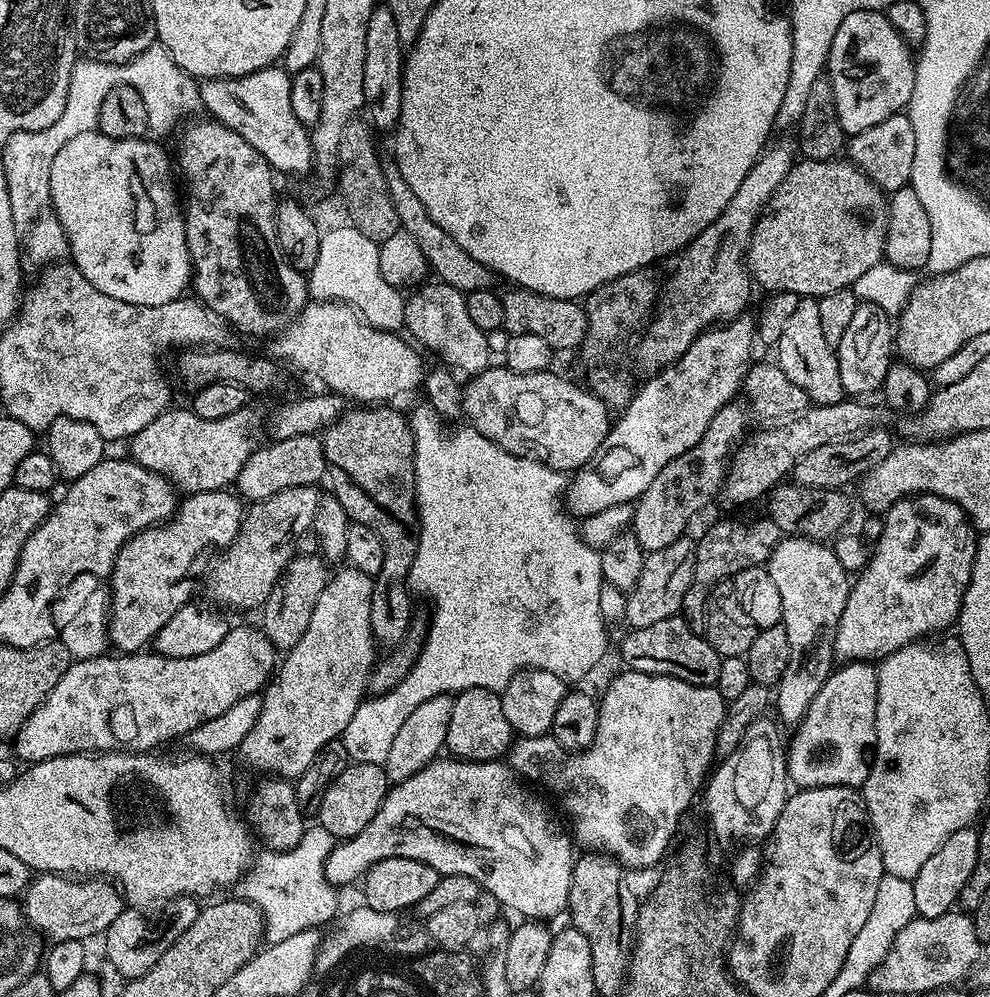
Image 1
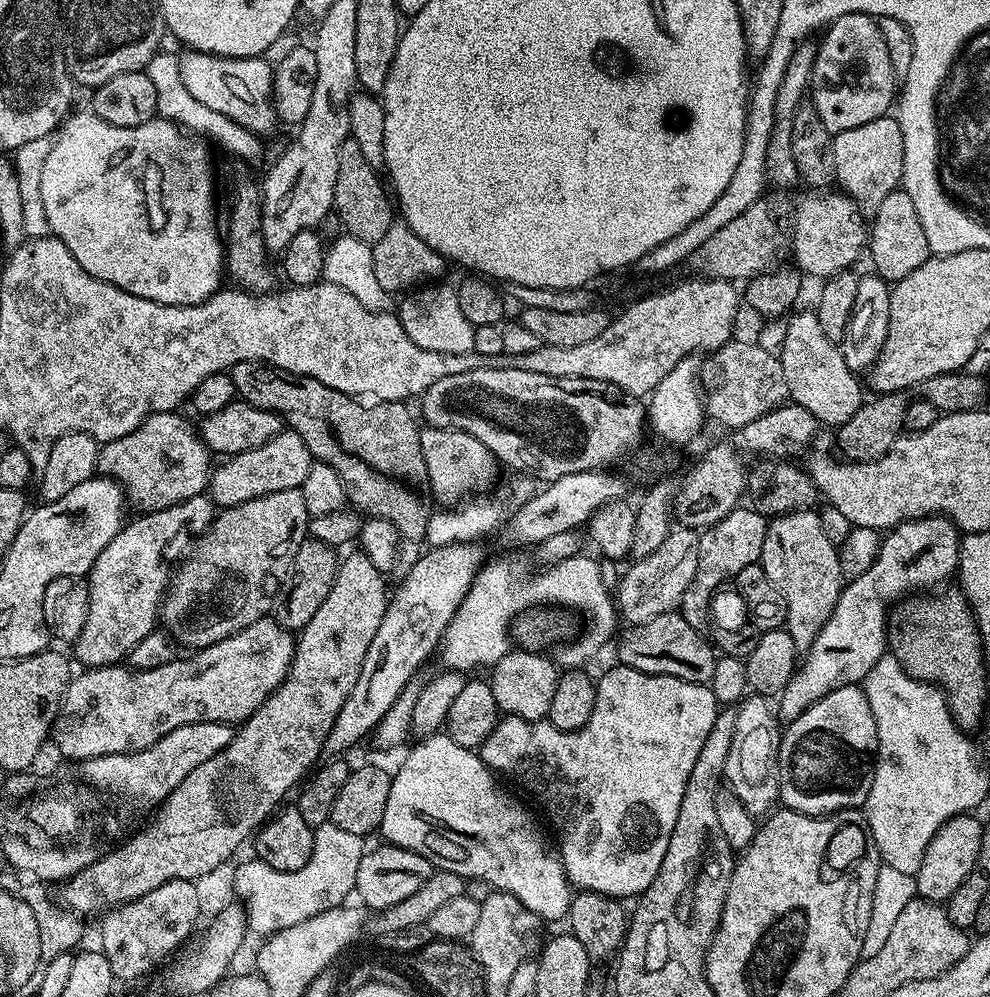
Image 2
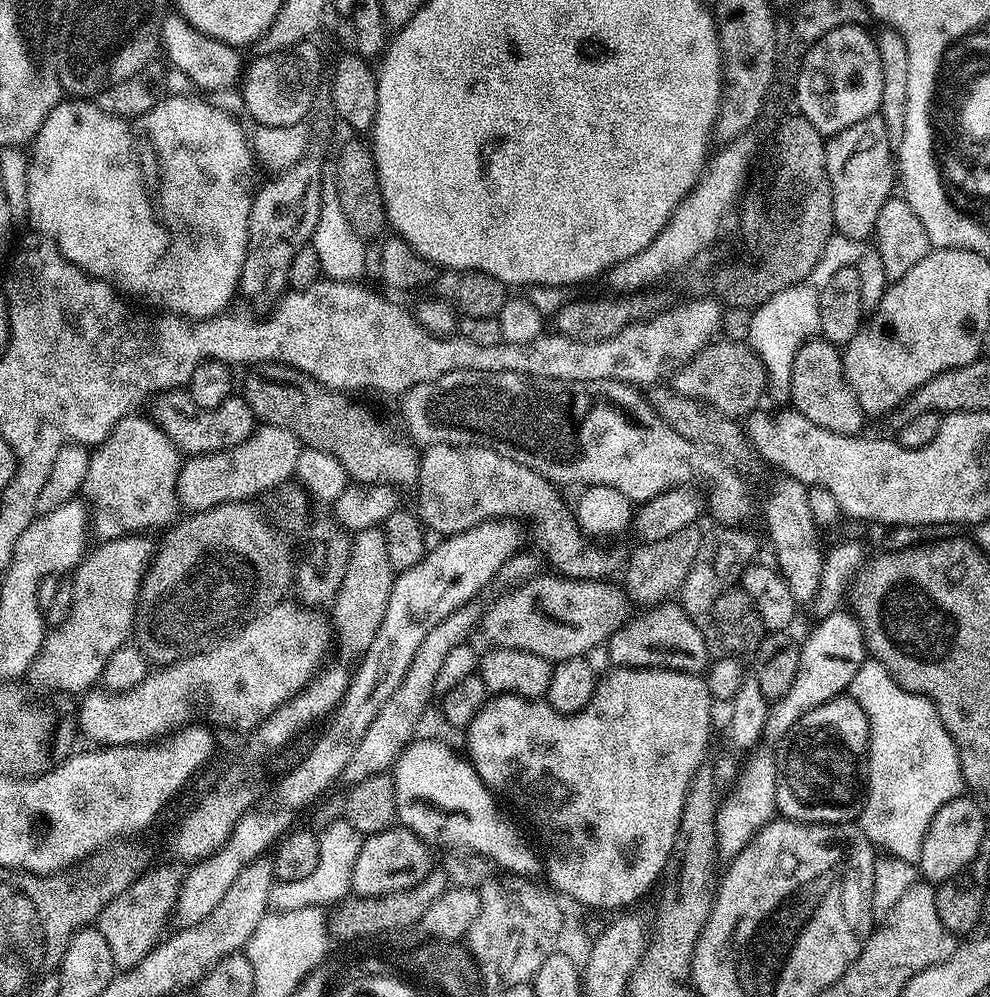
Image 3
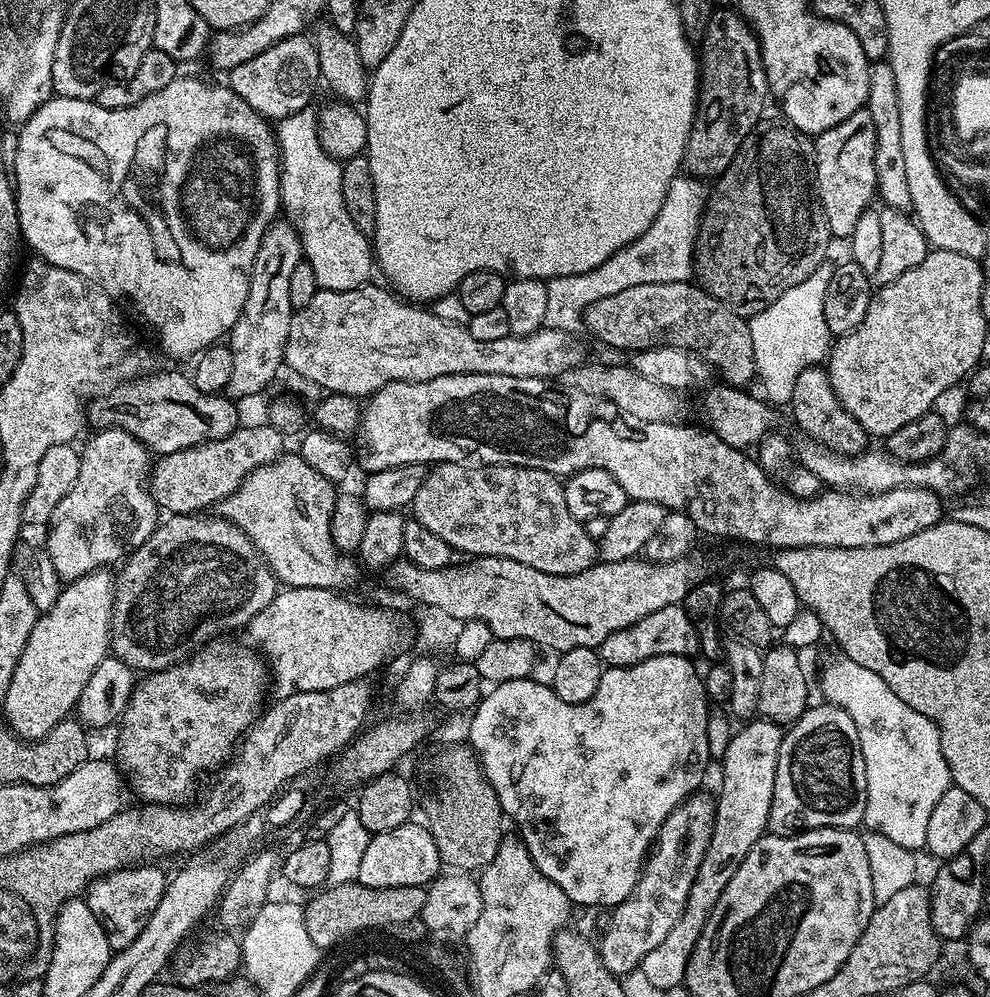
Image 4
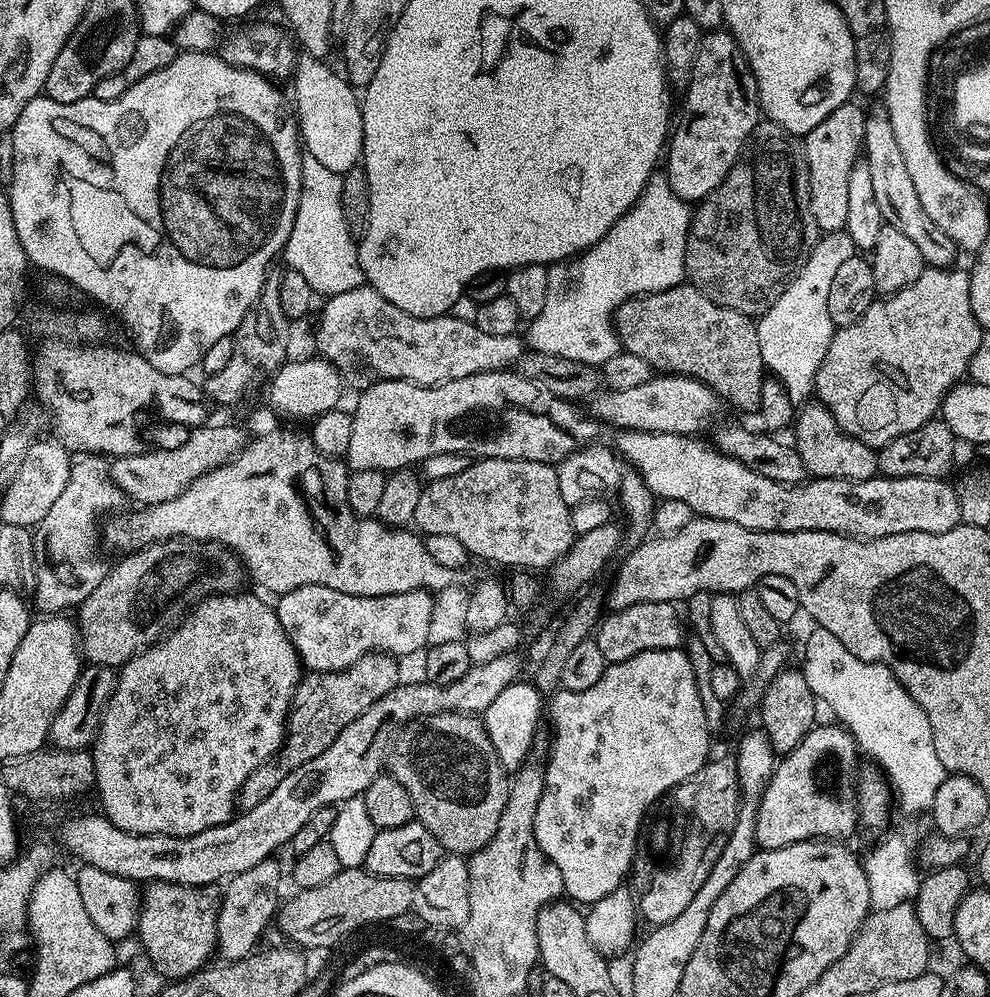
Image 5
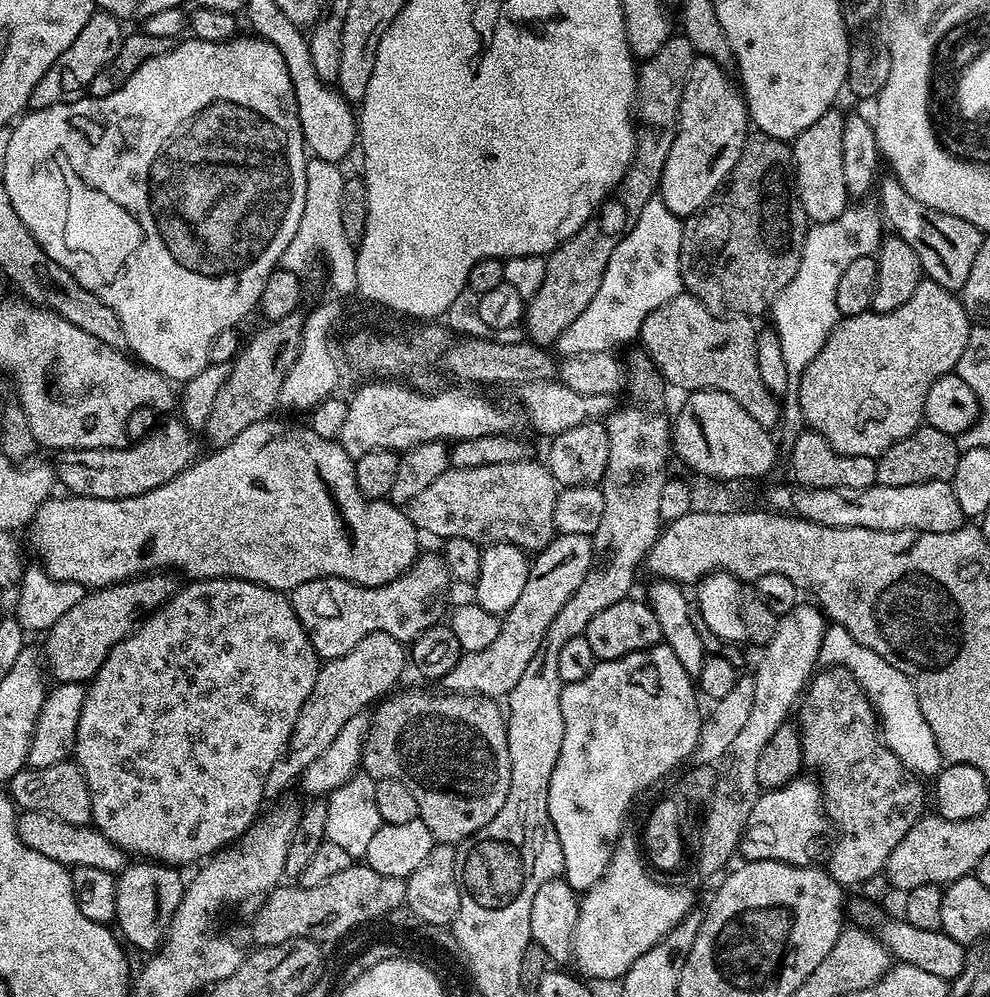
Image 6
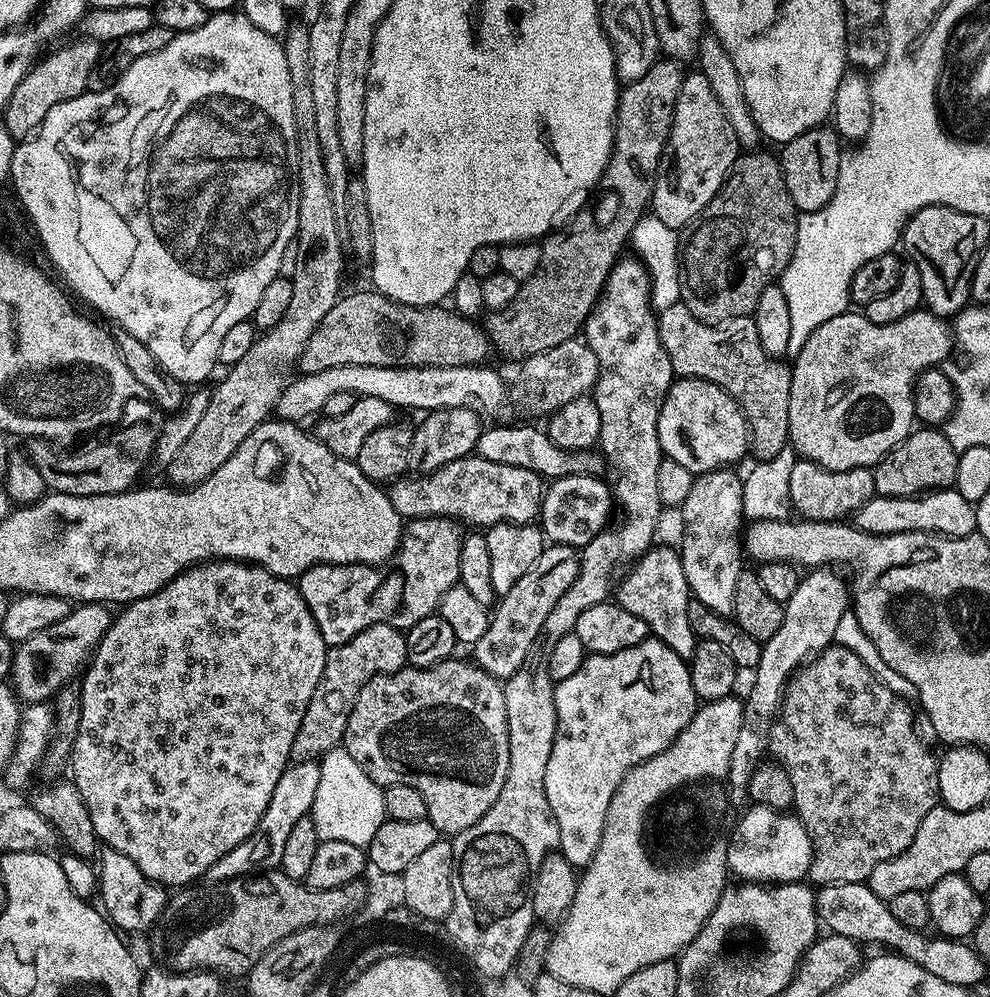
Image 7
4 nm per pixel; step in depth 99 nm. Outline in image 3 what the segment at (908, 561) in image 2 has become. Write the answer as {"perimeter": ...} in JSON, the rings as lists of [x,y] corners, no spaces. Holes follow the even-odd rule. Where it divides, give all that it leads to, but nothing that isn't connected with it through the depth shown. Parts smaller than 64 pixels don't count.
{"perimeter":[[[844,610],[829,611],[832,613],[808,637],[803,637],[800,645],[798,674],[794,674],[794,686],[786,690],[782,699],[771,701],[764,727],[765,737],[787,737],[799,724],[801,718],[810,714],[810,710],[822,706],[835,696],[847,693],[854,674],[858,674],[858,670],[864,664],[866,649],[864,647],[864,628],[860,625],[859,620],[851,611],[840,611]]]}

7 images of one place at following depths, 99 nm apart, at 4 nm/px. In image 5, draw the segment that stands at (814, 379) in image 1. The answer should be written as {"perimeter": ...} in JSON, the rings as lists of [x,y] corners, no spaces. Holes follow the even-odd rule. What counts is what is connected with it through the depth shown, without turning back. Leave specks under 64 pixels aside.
{"perimeter":[[[808,402],[795,413],[794,433],[796,440],[794,446],[804,463],[805,473],[809,477],[838,478],[839,480],[869,480],[877,475],[876,453],[877,449],[858,442],[850,434],[846,434],[834,422],[834,416],[826,405],[819,402]]]}

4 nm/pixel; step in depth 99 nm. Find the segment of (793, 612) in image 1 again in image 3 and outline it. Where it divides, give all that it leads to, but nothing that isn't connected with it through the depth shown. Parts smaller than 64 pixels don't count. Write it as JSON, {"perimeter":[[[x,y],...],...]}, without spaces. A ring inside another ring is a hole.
{"perimeter":[[[781,475],[772,484],[772,497],[764,504],[764,520],[768,523],[768,540],[776,551],[775,567],[779,568],[790,594],[794,594],[797,605],[811,605],[822,582],[825,549],[820,549],[820,536],[814,514],[810,510],[808,488],[794,478]]]}

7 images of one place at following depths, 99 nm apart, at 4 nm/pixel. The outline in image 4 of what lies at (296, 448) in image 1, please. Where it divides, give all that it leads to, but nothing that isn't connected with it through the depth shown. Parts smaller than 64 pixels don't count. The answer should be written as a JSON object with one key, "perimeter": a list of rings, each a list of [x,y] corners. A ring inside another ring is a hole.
{"perimeter":[[[267,422],[253,428],[237,426],[226,438],[207,440],[204,444],[159,457],[150,468],[150,491],[157,509],[168,514],[196,514],[219,505],[248,475],[263,464],[274,462],[285,451],[286,436]]]}

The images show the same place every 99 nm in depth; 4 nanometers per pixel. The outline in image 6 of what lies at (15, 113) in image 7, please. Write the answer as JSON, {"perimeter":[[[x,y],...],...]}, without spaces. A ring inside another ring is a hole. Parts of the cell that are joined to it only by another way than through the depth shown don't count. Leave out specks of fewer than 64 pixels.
{"perimeter":[[[99,10],[93,12],[90,22],[82,26],[82,34],[78,34],[78,38],[70,42],[69,48],[62,50],[54,66],[50,66],[50,70],[42,74],[42,82],[38,82],[38,86],[34,86],[30,94],[28,108],[49,108],[85,99],[90,82],[94,82],[94,74],[98,74],[98,70],[102,70],[102,66],[106,66],[106,62],[110,62],[110,58],[114,58],[114,54],[118,54],[122,46],[126,32],[120,28],[123,28],[121,21],[110,13]]]}

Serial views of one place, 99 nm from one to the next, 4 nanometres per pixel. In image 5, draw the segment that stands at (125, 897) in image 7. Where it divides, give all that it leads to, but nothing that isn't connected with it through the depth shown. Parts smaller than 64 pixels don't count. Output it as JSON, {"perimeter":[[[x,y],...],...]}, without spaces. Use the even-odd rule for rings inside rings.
{"perimeter":[[[153,880],[143,889],[140,898],[140,916],[136,919],[135,935],[138,937],[143,955],[165,977],[165,981],[184,980],[209,963],[216,952],[216,913],[217,905],[204,897],[205,893],[186,884],[171,884]]]}

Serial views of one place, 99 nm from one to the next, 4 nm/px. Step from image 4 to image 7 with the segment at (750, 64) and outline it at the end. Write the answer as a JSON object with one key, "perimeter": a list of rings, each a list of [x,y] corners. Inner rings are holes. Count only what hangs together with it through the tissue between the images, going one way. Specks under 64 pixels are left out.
{"perimeter":[[[689,71],[678,90],[670,138],[666,142],[666,150],[660,159],[660,169],[652,191],[651,211],[658,218],[662,218],[662,222],[666,222],[666,226],[671,228],[680,230],[691,225],[698,213],[718,194],[718,190],[724,185],[724,179],[727,178],[729,170],[732,169],[741,152],[734,126],[730,126],[730,122],[726,122],[726,114],[722,114],[722,106],[714,94],[710,82],[706,82],[703,72]]]}

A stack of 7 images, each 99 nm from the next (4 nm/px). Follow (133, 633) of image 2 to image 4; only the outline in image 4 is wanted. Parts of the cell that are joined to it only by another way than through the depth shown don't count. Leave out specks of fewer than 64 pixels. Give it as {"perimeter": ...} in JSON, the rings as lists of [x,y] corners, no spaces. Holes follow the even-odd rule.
{"perimeter":[[[100,569],[69,581],[65,589],[55,595],[53,605],[43,614],[37,615],[34,630],[30,630],[30,639],[26,642],[26,650],[22,650],[22,658],[18,658],[18,666],[14,669],[10,691],[2,701],[3,723],[21,740],[41,740],[50,734],[50,730],[54,730],[54,726],[58,726],[58,722],[69,719],[82,690],[86,690],[86,682],[90,682],[90,674],[94,674],[98,662],[109,655],[112,602],[115,596],[115,577],[110,573],[109,569]]]}

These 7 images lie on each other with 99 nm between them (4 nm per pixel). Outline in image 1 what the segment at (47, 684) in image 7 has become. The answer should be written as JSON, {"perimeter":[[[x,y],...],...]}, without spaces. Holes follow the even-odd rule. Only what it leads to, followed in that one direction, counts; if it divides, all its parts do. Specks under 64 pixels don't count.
{"perimeter":[[[317,485],[294,486],[265,500],[257,500],[240,522],[240,533],[223,549],[220,561],[208,572],[208,596],[221,609],[256,608],[269,603],[294,555],[294,538],[309,531],[322,492]]]}

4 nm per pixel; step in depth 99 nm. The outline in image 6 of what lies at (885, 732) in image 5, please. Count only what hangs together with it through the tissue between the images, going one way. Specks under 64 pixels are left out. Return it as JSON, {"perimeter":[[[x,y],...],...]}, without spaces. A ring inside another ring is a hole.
{"perimeter":[[[833,623],[825,627],[819,663],[830,668],[844,668],[852,674],[876,710],[885,746],[911,772],[915,772],[917,777],[935,777],[942,767],[940,751],[934,742],[934,734],[930,731],[926,718],[922,718],[922,706],[918,706],[918,694],[914,694],[910,678],[906,678],[902,670],[894,670],[894,666],[890,666],[886,658],[874,654],[874,650],[859,644],[850,634],[850,630]]]}

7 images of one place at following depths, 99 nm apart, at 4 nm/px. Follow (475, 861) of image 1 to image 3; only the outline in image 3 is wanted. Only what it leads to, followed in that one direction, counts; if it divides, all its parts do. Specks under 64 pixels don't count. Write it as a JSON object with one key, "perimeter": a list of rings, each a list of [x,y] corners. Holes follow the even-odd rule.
{"perimeter":[[[413,739],[407,748],[397,756],[394,765],[394,790],[396,791],[396,819],[403,827],[408,828],[418,838],[422,838],[429,846],[437,844],[444,850],[463,850],[468,854],[487,856],[497,869],[514,876],[539,877],[542,872],[542,860],[534,849],[528,845],[528,840],[516,829],[512,820],[504,817],[504,812],[499,808],[497,797],[478,778],[472,769],[472,764],[463,755],[460,756],[444,744],[443,739]]]}

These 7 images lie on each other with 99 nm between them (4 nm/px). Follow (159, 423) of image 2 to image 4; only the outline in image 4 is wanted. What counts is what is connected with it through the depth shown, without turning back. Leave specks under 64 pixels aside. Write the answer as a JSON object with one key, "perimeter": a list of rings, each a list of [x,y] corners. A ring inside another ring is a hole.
{"perimeter":[[[120,427],[92,433],[79,449],[78,478],[70,486],[70,494],[58,502],[46,525],[48,560],[64,582],[119,565],[132,549],[147,542],[158,523],[156,499],[146,483],[150,472],[148,449]]]}

